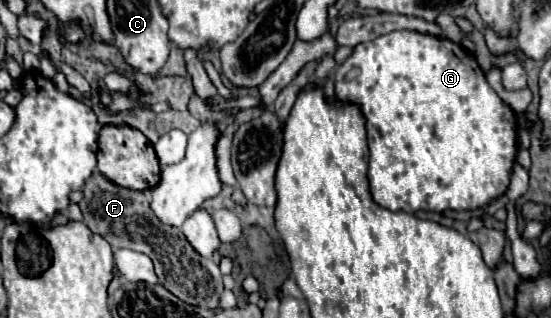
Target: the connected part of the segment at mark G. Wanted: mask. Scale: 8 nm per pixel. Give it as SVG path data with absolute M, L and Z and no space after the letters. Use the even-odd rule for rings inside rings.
M400 30L390 32L384 36L378 36L372 42L358 44L352 54L346 58L344 64L336 68L336 100L342 104L356 104L366 120L366 132L368 132L368 146L370 146L370 168L368 168L368 182L370 182L370 194L372 200L388 210L402 210L402 212L444 212L444 210L468 210L468 208L484 208L492 200L496 200L502 190L508 190L510 186L510 174L514 168L514 162L518 158L518 116L512 112L512 108L492 90L492 86L486 82L486 76L482 76L482 70L476 62L476 58L462 48L462 44L454 44L446 38ZM358 66L362 72L356 80L344 82L346 72Z

